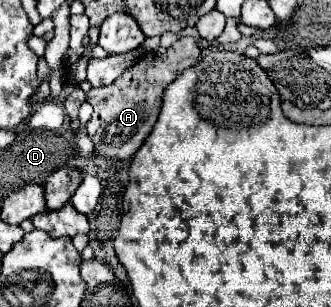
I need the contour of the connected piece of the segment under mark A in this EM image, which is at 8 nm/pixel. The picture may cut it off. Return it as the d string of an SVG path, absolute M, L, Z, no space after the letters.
M182 36L178 38L172 48L166 54L156 54L156 52L148 52L144 54L132 68L128 68L122 76L118 76L112 84L108 86L100 86L100 88L92 88L86 96L86 100L94 106L94 114L90 118L90 122L86 124L86 130L94 142L94 150L96 154L102 156L110 156L110 158L124 158L124 156L132 156L136 154L136 148L140 148L146 140L146 136L152 132L158 114L160 114L160 106L162 106L162 94L166 90L166 86L170 82L174 82L186 68L192 68L200 58L200 48L196 46L194 38L190 36Z

